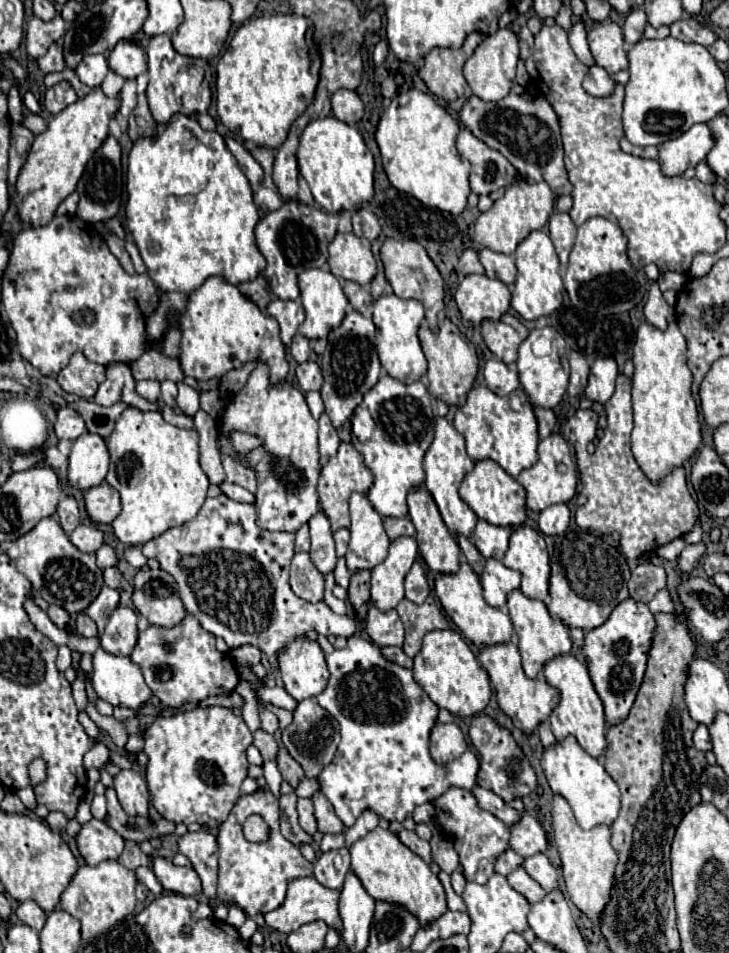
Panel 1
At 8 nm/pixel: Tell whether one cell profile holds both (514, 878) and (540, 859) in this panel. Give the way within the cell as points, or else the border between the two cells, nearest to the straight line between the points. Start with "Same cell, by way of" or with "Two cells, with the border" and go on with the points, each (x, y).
Two cells, with the border (523, 865), (527, 874), (535, 882), (538, 882), (539, 886), (546, 893)

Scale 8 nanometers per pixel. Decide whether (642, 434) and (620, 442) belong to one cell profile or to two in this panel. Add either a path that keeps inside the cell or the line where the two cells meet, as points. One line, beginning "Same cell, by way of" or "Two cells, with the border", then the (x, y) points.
Two cells, with the border (632, 381), (634, 426), (633, 432), (631, 432), (631, 452), (633, 452), (637, 464), (654, 481), (664, 478), (673, 468), (685, 467)

